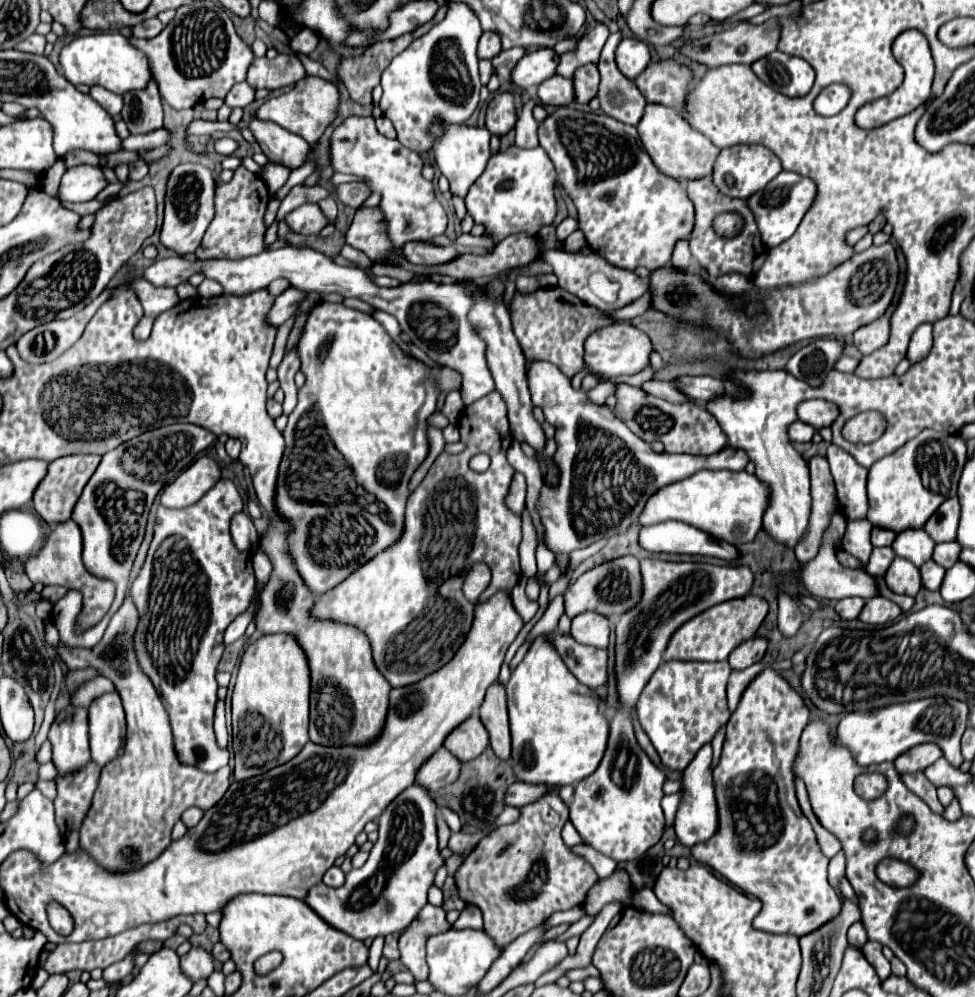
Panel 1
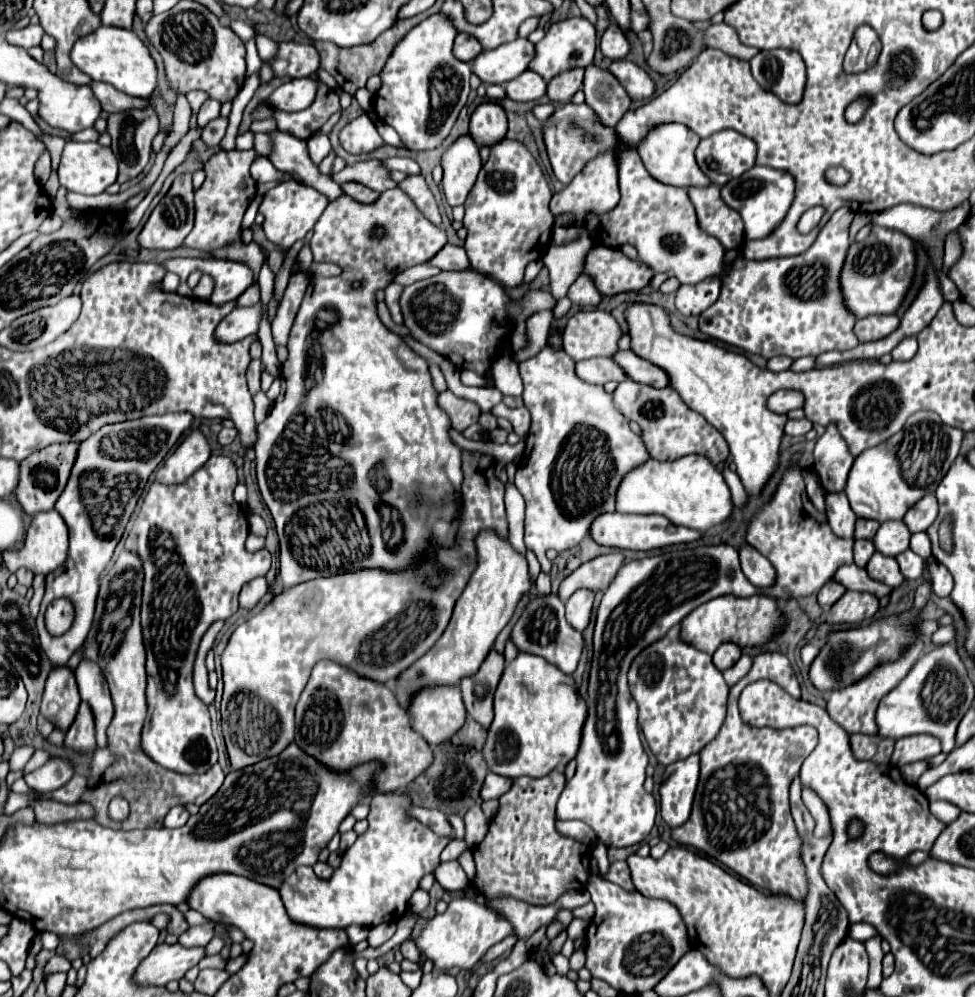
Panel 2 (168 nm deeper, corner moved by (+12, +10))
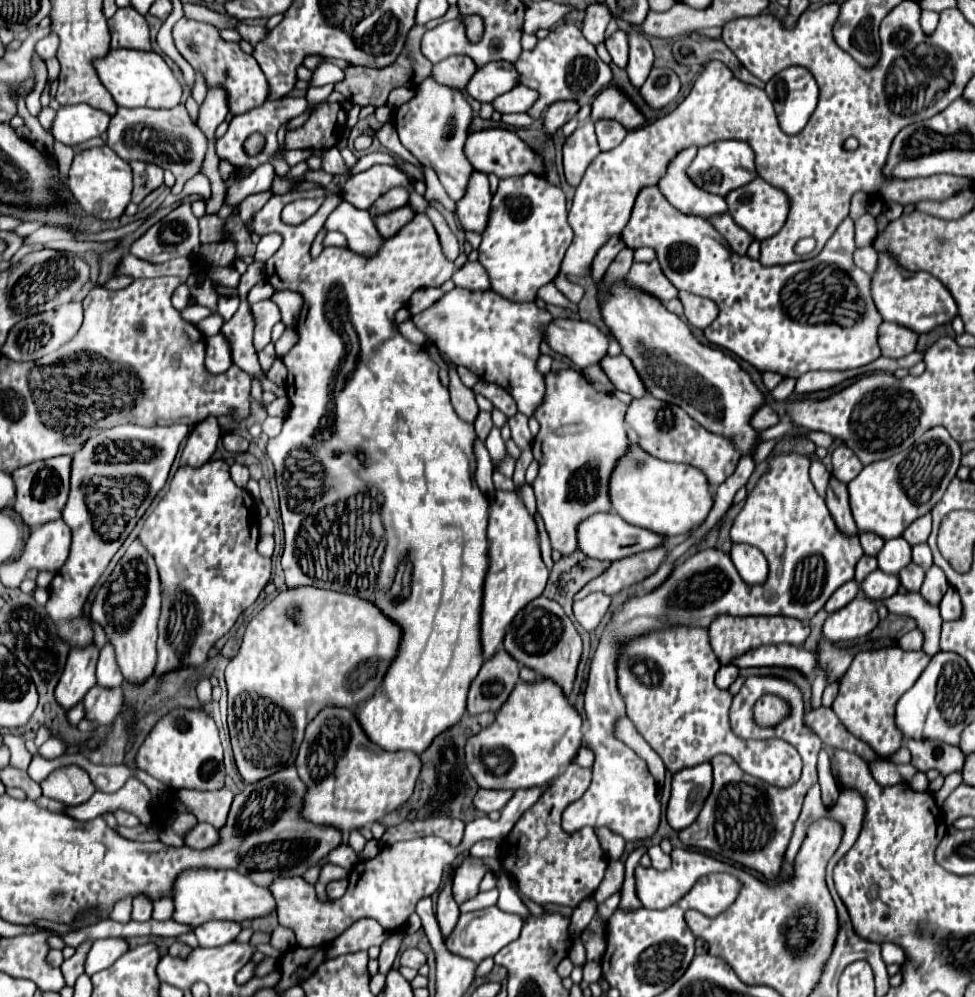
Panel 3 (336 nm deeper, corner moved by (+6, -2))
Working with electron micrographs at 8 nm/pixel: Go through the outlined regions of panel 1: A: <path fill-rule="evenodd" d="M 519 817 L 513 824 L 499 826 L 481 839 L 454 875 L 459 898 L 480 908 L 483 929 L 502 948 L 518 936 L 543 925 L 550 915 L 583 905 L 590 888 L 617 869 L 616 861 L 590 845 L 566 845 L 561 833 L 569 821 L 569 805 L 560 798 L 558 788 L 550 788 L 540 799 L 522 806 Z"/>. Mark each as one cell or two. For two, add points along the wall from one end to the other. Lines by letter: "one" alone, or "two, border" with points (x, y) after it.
A: two, border (571, 847), (591, 866), (599, 880)

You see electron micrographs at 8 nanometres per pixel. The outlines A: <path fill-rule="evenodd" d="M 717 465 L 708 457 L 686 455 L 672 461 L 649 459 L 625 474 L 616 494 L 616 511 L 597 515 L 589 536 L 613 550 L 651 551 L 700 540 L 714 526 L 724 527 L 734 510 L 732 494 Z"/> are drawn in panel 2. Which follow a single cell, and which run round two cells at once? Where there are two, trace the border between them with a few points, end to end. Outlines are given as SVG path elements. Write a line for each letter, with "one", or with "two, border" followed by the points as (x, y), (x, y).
A: two, border (616, 511), (621, 513), (659, 513), (677, 525), (696, 529), (701, 533)

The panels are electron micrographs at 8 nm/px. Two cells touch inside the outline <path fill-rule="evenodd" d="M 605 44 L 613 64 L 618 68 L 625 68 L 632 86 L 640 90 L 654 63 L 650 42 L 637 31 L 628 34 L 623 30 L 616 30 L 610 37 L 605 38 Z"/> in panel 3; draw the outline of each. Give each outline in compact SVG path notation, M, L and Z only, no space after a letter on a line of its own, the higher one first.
M616 30L610 37L605 38L605 47L608 49L613 64L618 68L625 68L629 59L628 33Z
M637 31L629 33L628 39L629 59L626 72L628 72L627 75L632 86L640 90L652 71L654 52L646 37L641 36Z

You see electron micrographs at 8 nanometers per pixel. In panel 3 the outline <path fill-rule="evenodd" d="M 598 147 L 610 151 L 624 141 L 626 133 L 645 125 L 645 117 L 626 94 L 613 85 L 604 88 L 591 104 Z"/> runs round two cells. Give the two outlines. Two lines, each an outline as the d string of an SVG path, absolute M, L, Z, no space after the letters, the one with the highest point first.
M613 85L604 88L591 104L590 121L616 121L627 132L645 125L645 117L626 94Z
M598 121L595 123L595 133L598 147L606 152L622 143L627 131L616 121Z

